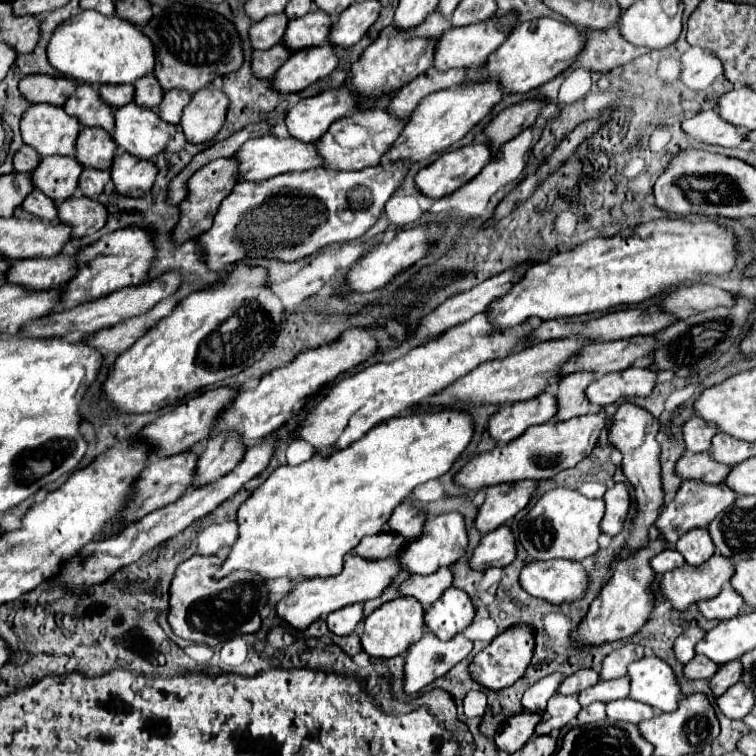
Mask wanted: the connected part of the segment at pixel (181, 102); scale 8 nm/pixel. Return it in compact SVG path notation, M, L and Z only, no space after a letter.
M171 89L163 95L163 101L159 105L159 111L157 115L171 123L171 125L177 125L181 121L181 113L183 113L183 107L191 101L191 95L183 89Z

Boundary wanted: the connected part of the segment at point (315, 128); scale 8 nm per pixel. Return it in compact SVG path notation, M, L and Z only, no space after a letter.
M343 85L331 91L323 91L315 97L301 99L285 117L285 125L291 137L303 143L315 143L331 123L347 117L355 109L355 97Z

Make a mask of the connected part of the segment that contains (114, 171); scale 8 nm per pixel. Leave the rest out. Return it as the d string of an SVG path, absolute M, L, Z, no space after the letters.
M129 153L115 157L109 171L117 193L125 197L143 197L157 177L157 167L151 161L131 157Z

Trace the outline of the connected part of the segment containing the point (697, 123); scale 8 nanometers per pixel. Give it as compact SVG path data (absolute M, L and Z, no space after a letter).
M701 111L681 123L681 129L689 135L699 139L707 145L721 145L721 147L737 147L745 141L745 135L735 129L731 123L723 123L717 111Z

